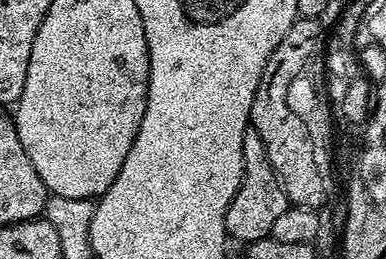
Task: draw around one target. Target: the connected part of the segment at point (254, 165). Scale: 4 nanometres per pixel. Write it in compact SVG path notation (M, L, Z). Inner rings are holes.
M252 127L246 129L243 135L243 163L245 170L241 186L239 191L235 191L235 199L231 199L227 207L225 231L232 240L234 237L237 241L248 243L268 237L275 219L279 219L279 215L289 209L291 202L267 159L267 147L263 139Z

